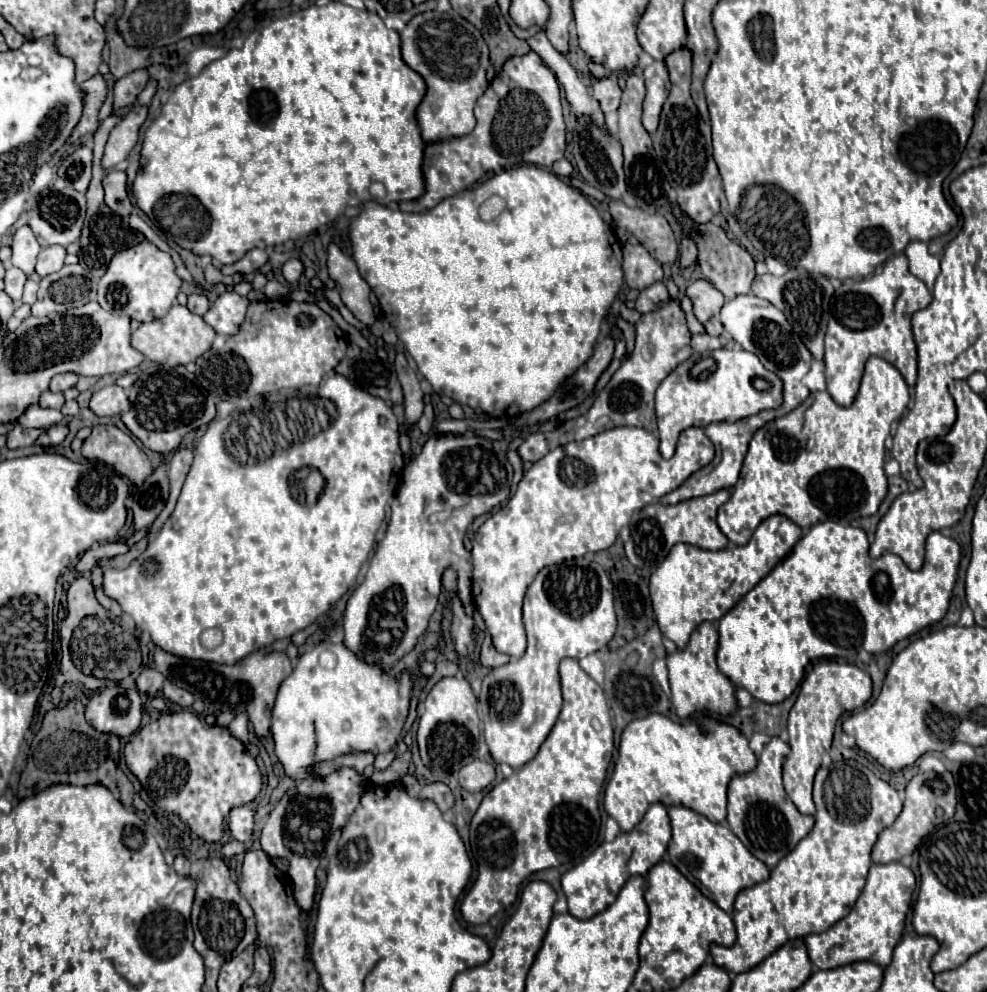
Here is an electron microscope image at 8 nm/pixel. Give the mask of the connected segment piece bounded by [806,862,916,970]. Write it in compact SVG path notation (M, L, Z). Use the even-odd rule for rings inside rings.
M900 862L872 864L866 878L866 886L860 892L850 914L838 920L826 932L806 936L806 950L810 962L822 970L860 960L876 962L882 968L888 966L888 962L892 962L892 950L896 942L900 942L902 938L902 928L906 912L912 902L914 888L916 888L916 876L912 874L910 868L902 866Z

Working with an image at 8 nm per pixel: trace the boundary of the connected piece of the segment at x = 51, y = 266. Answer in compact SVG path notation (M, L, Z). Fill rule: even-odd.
M46 246L42 248L42 252L38 254L38 262L36 262L36 272L40 278L58 272L64 266L64 256L66 250L64 246Z

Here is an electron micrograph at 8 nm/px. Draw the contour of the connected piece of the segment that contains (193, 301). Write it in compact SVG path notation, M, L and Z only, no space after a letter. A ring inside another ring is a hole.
M192 294L192 296L188 296L188 310L190 312L194 312L198 316L204 316L208 308L210 308L210 302L208 302L208 298L204 294Z

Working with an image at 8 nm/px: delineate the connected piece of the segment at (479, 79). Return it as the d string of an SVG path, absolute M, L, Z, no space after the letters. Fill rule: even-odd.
M434 10L414 16L400 38L404 62L426 82L426 96L416 110L422 140L428 144L468 136L476 126L474 104L488 86L486 70L490 62L482 34L468 20L454 20L452 14Z

